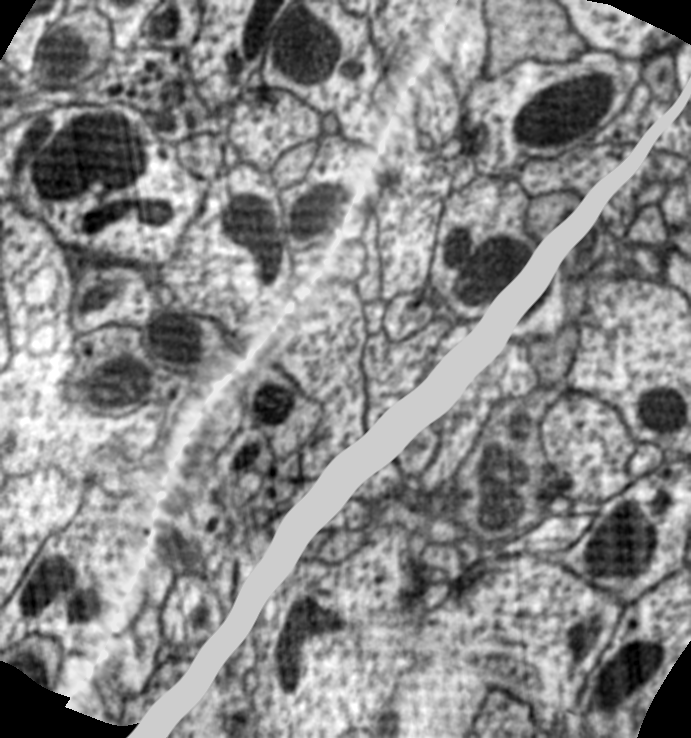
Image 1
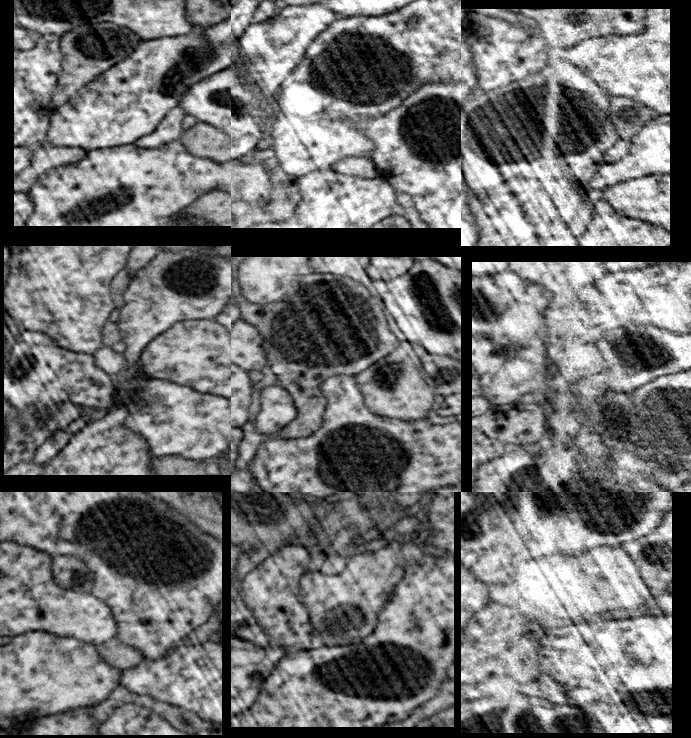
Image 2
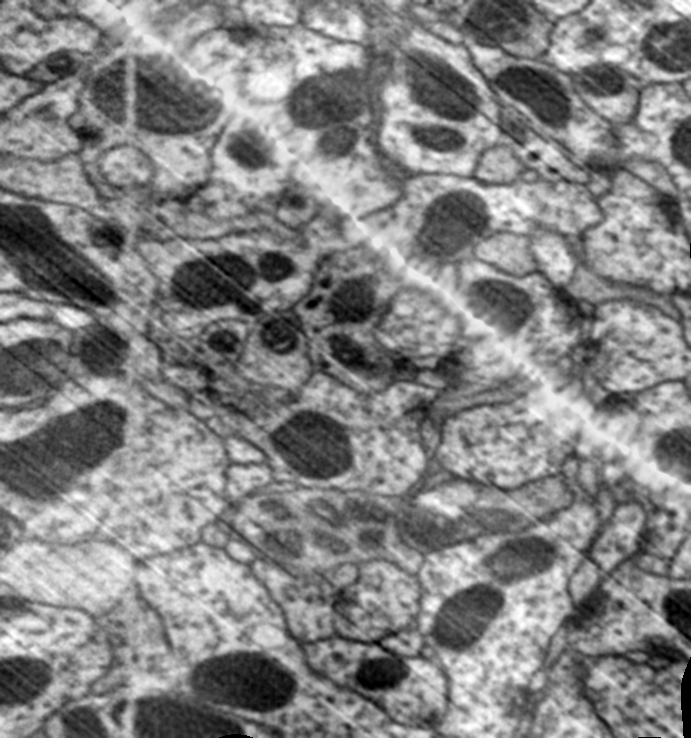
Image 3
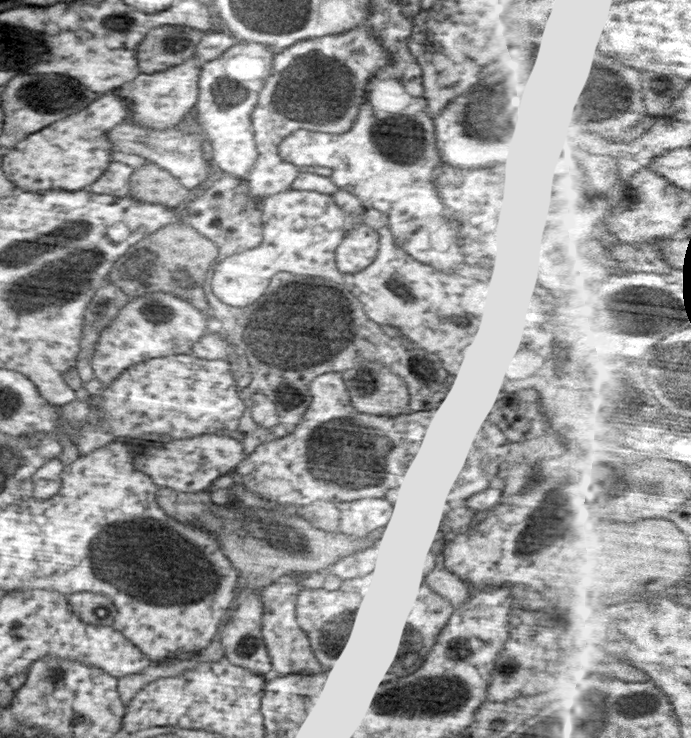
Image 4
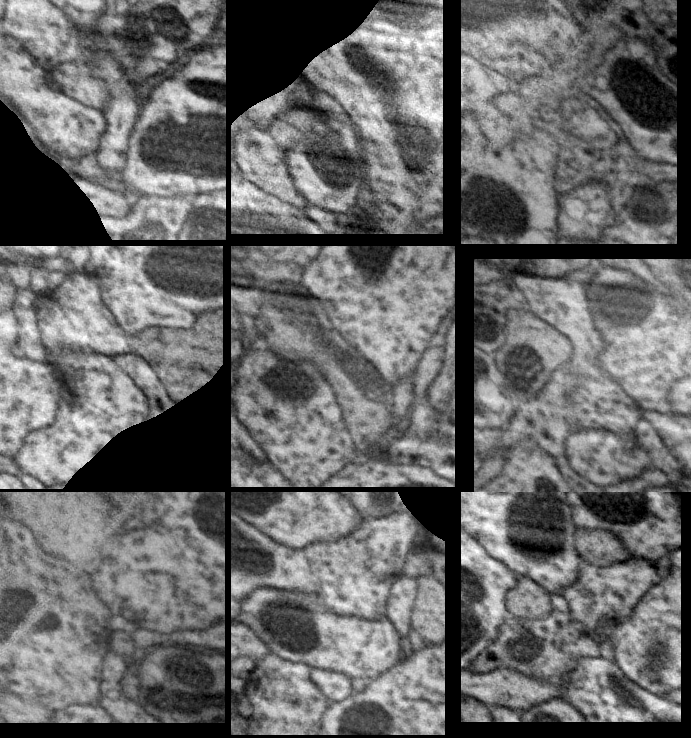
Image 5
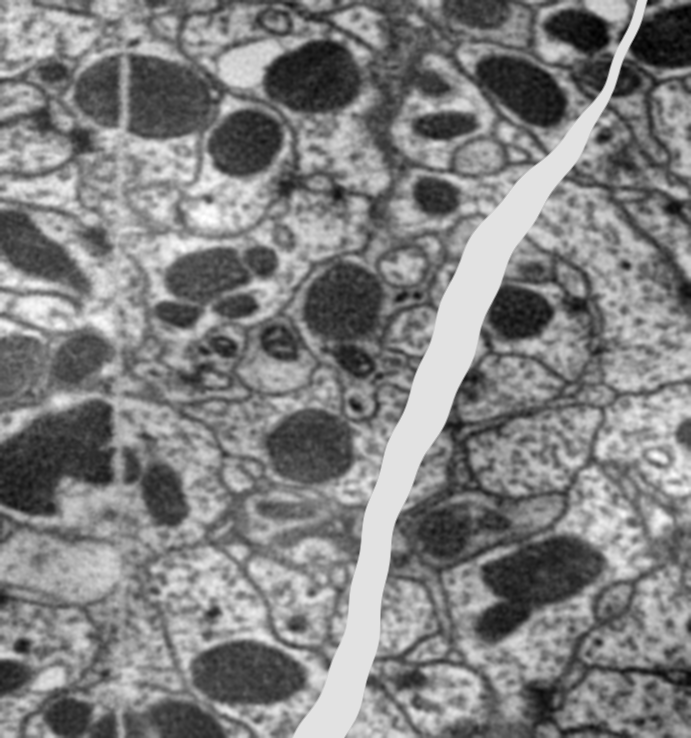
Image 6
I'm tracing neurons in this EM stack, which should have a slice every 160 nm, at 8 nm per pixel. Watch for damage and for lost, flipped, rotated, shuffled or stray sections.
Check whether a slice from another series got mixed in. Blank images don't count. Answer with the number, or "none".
none

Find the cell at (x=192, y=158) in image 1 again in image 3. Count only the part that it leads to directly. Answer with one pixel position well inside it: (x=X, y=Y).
(x=501, y=165)

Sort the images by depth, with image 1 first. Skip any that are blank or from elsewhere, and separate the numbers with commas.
1, 5, 3, 6, 2, 4

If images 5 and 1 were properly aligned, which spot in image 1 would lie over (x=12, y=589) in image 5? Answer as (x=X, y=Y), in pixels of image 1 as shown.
(x=358, y=653)

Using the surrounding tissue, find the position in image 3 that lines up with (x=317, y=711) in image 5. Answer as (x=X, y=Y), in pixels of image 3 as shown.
(x=405, y=617)

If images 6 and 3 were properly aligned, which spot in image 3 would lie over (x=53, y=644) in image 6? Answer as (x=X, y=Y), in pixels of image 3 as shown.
(x=60, y=644)

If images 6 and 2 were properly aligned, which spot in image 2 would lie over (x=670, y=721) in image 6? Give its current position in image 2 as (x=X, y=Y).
(x=10, y=685)

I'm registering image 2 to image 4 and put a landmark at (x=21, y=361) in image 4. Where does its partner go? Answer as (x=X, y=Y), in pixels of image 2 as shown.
(x=47, y=317)

